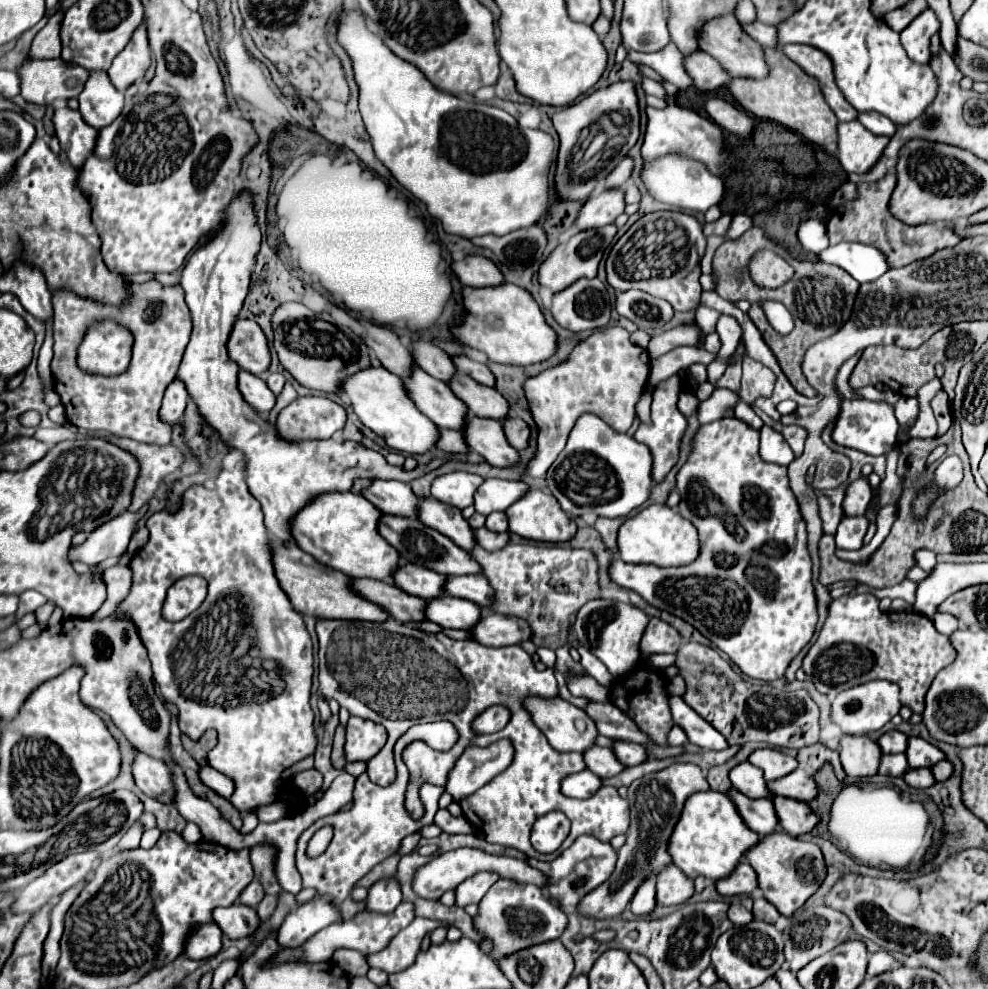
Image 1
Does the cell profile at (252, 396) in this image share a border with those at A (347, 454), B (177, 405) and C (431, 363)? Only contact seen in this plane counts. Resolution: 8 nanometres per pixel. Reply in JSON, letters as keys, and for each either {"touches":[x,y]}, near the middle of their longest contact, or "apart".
{"A":{"touches":[245,399]},"B":"apart","C":"apart"}

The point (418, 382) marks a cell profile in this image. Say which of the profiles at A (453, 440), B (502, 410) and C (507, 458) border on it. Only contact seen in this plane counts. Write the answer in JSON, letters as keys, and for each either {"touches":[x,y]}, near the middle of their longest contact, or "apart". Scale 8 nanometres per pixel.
{"A":{"touches":[451,427]},"B":{"touches":[457,397]},"C":{"touches":[464,422]}}

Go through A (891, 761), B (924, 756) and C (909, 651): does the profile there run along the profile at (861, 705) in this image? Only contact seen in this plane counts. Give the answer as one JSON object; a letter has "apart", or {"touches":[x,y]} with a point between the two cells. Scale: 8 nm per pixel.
{"A":"apart","B":"apart","C":{"touches":[874,680]}}

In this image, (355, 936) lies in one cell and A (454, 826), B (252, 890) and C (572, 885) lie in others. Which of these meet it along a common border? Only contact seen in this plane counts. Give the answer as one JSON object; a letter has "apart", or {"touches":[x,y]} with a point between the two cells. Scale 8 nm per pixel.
{"A":"apart","B":"apart","C":"apart"}

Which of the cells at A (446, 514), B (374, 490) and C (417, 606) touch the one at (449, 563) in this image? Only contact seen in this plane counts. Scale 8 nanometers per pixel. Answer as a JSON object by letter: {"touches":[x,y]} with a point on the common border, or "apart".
{"A":{"touches":[442,534]},"B":{"touches":[399,515]},"C":"apart"}

